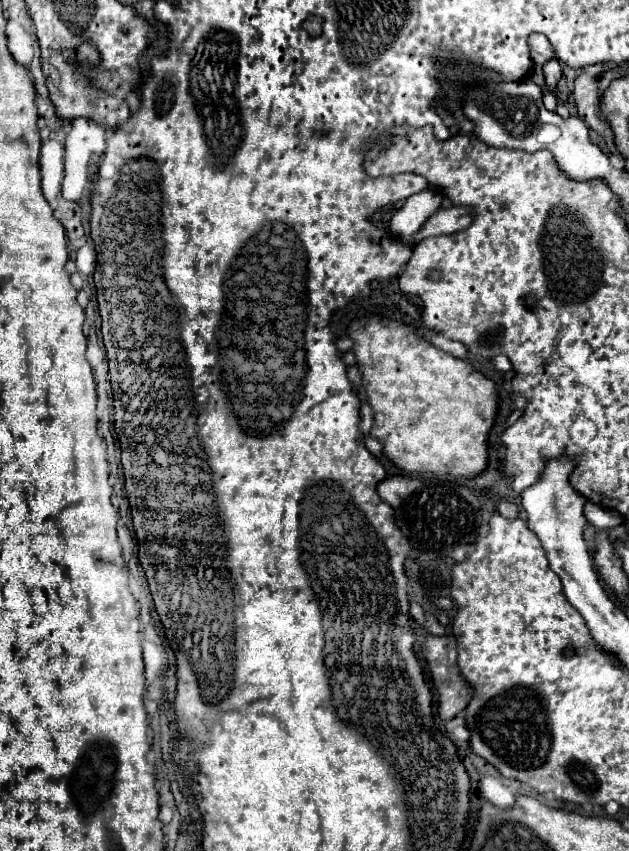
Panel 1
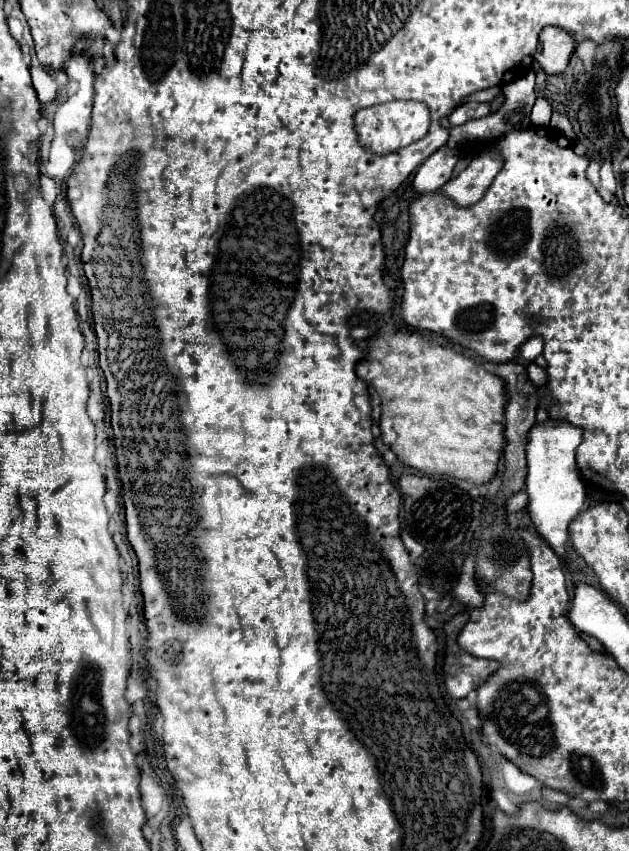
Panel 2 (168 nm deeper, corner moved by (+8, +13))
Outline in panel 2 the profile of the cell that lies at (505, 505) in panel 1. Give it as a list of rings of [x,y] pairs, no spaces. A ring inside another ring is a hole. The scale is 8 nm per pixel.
[[[518,491],[518,493],[514,493],[514,495],[506,501],[504,509],[506,509],[506,513],[516,513],[516,511],[524,509],[526,505],[528,505],[528,497],[524,495],[524,491]]]

